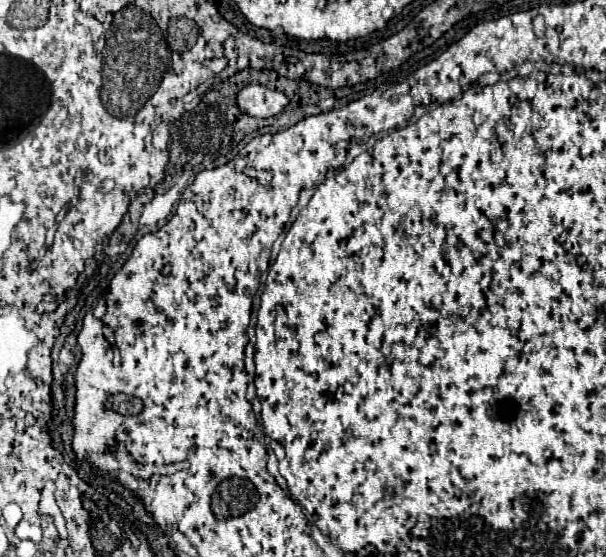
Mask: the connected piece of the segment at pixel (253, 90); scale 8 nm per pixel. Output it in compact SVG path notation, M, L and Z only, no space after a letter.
M248 85L238 93L238 107L240 111L252 115L252 117L274 117L278 115L290 99L284 93L270 91L262 85Z

